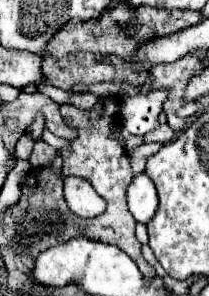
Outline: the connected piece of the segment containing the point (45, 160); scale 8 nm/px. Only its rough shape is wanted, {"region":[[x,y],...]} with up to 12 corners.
{"region":[[35,140],[29,162],[33,168],[51,164],[57,150]]}

